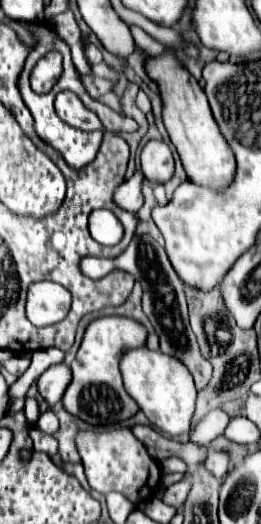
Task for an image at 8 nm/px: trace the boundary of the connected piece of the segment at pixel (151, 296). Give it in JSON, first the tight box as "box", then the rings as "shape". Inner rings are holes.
{"box":[80,236,212,390],"shape":[[[134,236],[130,246],[124,250],[124,254],[116,258],[100,258],[96,256],[86,256],[82,258],[80,270],[90,276],[90,278],[102,278],[114,270],[124,270],[130,272],[136,280],[142,282],[144,286],[144,296],[142,296],[142,308],[144,314],[148,316],[150,324],[154,326],[156,334],[160,336],[160,350],[176,360],[180,360],[192,374],[196,390],[204,390],[212,378],[212,364],[208,358],[202,356],[196,336],[188,324],[188,308],[186,308],[186,298],[182,292],[182,280],[178,278],[176,270],[172,268],[166,250],[152,238],[152,236]]]}

